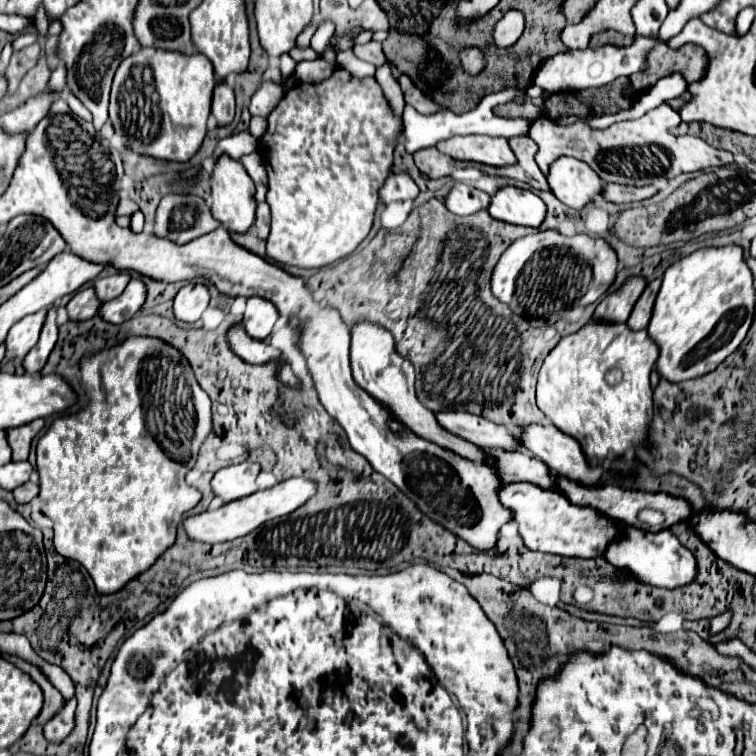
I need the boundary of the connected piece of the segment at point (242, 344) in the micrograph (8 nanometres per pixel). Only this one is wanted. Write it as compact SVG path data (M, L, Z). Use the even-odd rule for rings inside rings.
M234 326L230 328L228 332L228 342L232 346L232 350L244 358L246 362L252 362L252 364L264 364L272 358L278 358L280 352L272 346L266 346L262 342L256 342L252 338L248 338L248 334L242 326Z

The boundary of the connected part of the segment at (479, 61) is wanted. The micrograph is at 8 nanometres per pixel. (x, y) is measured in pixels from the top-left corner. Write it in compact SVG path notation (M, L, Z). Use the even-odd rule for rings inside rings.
M474 46L460 50L460 62L462 62L464 72L470 76L478 76L486 68L486 58L484 58L482 50L478 50Z

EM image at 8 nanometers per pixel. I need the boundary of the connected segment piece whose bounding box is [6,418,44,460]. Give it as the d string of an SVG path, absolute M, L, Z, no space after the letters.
M38 418L38 420L24 424L24 426L6 430L6 438L8 438L8 444L12 448L12 460L26 460L28 458L30 442L40 432L42 426L44 426L44 420Z

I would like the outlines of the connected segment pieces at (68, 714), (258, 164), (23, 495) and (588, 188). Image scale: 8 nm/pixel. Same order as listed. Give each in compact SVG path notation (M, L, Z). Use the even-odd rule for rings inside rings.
M68 700L64 704L64 708L50 720L44 724L44 736L50 742L62 742L70 736L70 732L74 730L74 712L76 712L76 700Z
M258 152L246 154L240 160L244 164L244 168L248 170L248 174L252 176L254 184L256 184L256 198L258 200L266 200L266 192L268 192L268 176L266 176L266 168L262 162L262 156Z
M36 474L28 482L24 482L22 486L18 486L16 490L12 490L12 494L14 494L14 498L16 498L18 504L30 502L38 494L38 478L36 478Z
M566 156L554 160L544 176L552 194L574 210L580 210L584 204L594 200L594 196L598 196L604 186L590 166Z

